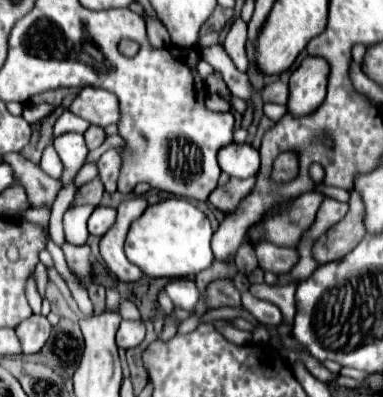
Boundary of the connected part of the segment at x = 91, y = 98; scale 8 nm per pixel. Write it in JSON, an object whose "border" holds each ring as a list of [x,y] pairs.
{"border":[[[83,88],[77,98],[73,100],[71,108],[73,114],[81,116],[89,124],[97,126],[109,126],[119,122],[119,102],[117,98],[101,88]]]}

